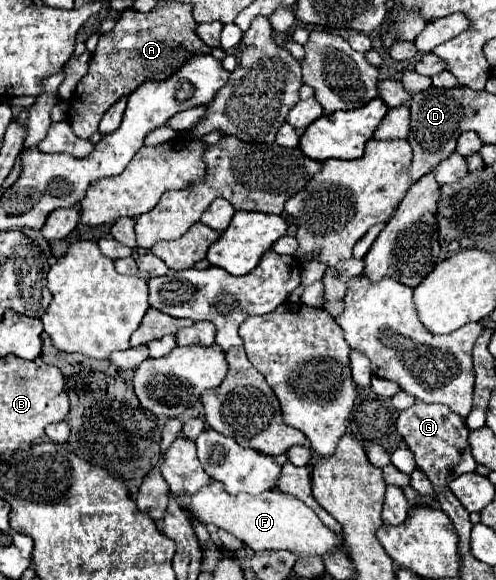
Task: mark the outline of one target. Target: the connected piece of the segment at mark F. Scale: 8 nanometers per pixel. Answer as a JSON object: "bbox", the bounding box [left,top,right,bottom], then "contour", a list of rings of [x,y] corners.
{"bbox":[171,481,343,557],"contour":[[[211,481],[197,493],[171,493],[171,499],[175,499],[187,513],[197,517],[201,523],[217,525],[219,529],[225,529],[233,533],[237,539],[241,539],[247,547],[253,551],[263,549],[289,549],[297,557],[307,555],[319,555],[335,551],[337,547],[343,547],[343,541],[321,523],[321,519],[309,509],[303,501],[299,501],[293,495],[285,495],[277,489],[263,491],[259,495],[251,493],[237,493],[229,495],[221,481]]]}

